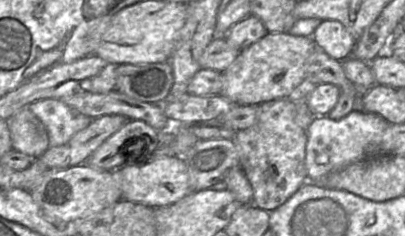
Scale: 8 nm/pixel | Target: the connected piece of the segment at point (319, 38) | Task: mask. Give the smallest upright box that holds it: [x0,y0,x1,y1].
[312,20,357,62]

